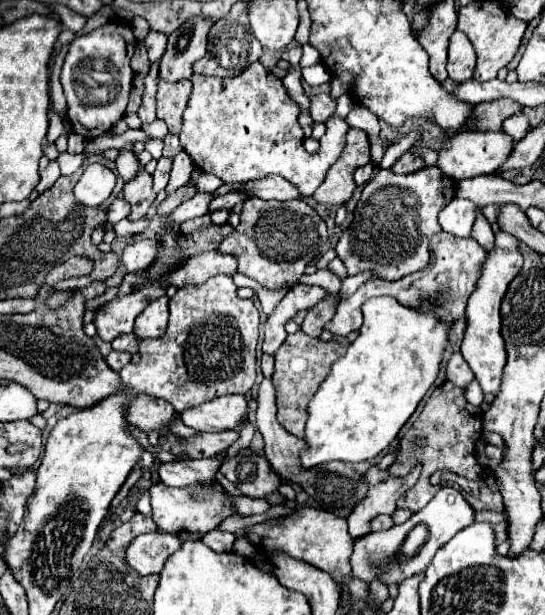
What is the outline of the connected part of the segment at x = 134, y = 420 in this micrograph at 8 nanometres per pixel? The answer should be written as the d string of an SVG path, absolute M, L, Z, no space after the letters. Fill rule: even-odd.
M134 395L130 405L124 409L124 417L128 419L128 423L140 427L146 433L150 429L156 429L158 433L168 433L170 419L178 415L164 399L156 399L152 395Z

